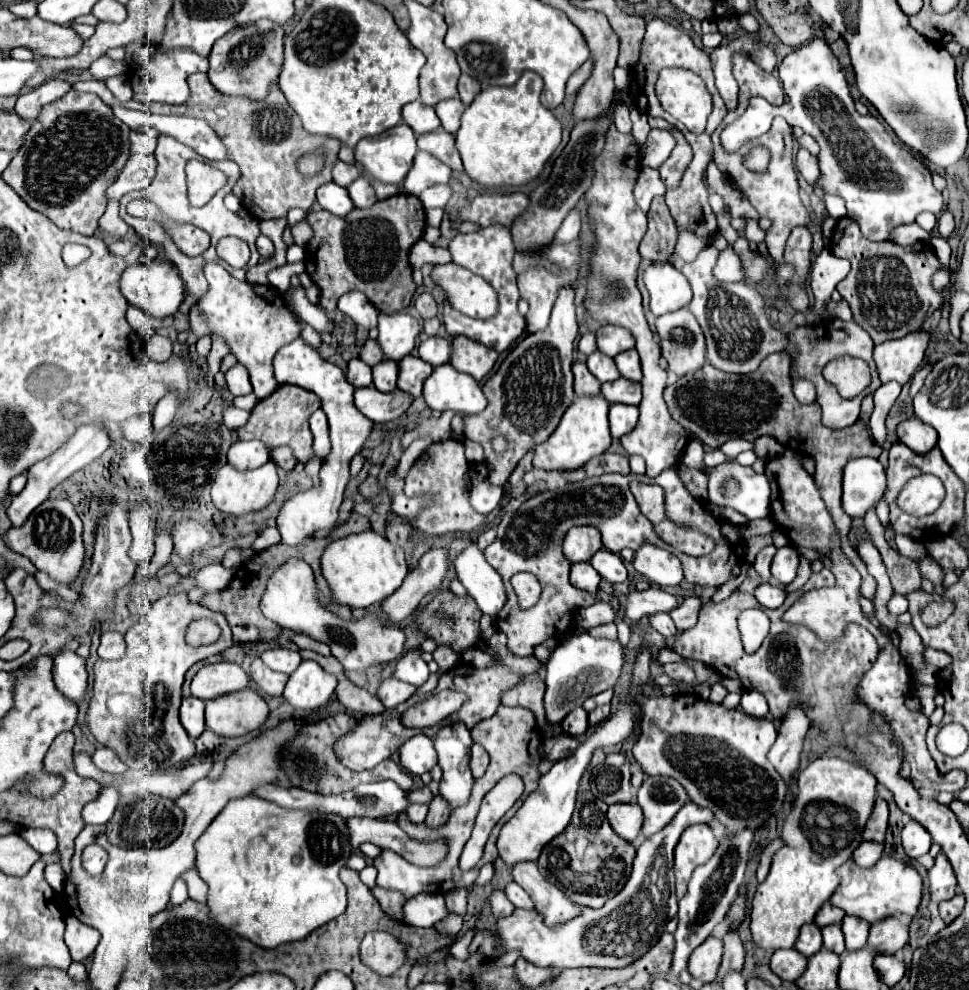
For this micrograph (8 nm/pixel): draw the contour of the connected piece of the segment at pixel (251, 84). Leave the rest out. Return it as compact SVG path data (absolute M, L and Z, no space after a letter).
M259 20L227 32L219 38L207 56L211 84L231 96L247 96L251 100L263 100L269 92L269 84L277 82L283 64L283 26L271 20Z

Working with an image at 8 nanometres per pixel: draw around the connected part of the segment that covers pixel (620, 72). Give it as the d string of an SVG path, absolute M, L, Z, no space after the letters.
M616 67L613 71L613 78L614 83L617 89L624 89L628 87L629 85L629 77L630 77L630 83L632 80L631 71L629 75L629 71L627 69Z

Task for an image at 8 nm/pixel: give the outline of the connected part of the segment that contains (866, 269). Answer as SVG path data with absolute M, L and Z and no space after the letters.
M841 218L831 236L831 252L851 262L851 272L839 282L837 290L843 300L849 302L855 324L859 324L875 344L921 330L929 306L931 312L935 312L945 304L945 294L937 292L931 284L931 276L943 266L925 242L919 246L899 246L889 240L873 242L861 234L853 220Z

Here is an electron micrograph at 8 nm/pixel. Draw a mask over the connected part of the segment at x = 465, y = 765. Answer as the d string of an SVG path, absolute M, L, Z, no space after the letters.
M463 722L443 724L433 738L433 744L439 754L439 766L443 770L439 792L445 800L451 802L453 808L459 808L469 800L473 786L473 776L469 770L473 740L469 728Z

